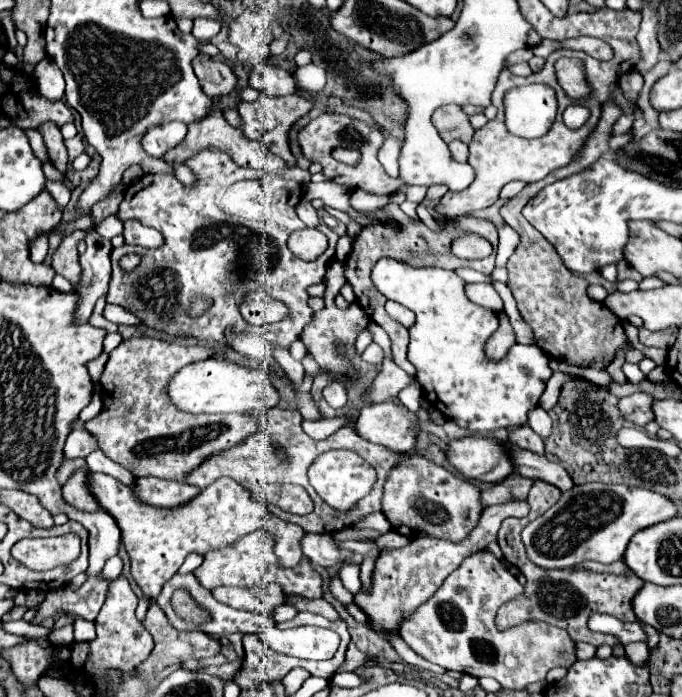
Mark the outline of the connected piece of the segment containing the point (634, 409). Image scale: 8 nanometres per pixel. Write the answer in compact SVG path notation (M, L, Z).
M631 394L619 400L619 412L625 420L633 422L635 426L645 426L647 422L653 420L651 402L653 396L649 394Z

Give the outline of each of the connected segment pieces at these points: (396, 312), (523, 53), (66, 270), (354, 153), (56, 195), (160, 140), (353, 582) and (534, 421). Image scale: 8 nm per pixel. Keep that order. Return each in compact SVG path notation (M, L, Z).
M387 300L387 314L393 320L397 320L399 324L403 324L405 328L411 328L413 322L415 322L415 314L409 308L405 308L405 306L401 306L399 302L393 302L393 300Z
M529 48L515 50L511 56L507 56L507 62L505 62L505 66L513 66L513 64L517 64L517 62L529 62L529 60L531 60L531 56L533 56L533 52L531 52Z
M89 229L75 230L69 236L63 238L63 242L59 244L59 248L55 250L53 258L51 258L51 266L57 274L61 274L63 278L67 278L69 282L77 282L79 280L79 254L77 254L77 244L85 239L85 234Z
M339 146L333 150L333 158L339 162L345 162L349 166L355 166L361 160L361 154L357 149Z
M46 180L46 188L62 210L66 207L71 198L70 191L60 182Z
M169 122L157 128L151 128L143 138L141 146L149 156L161 158L169 148L177 146L187 134L187 126L183 122Z
M345 562L345 564L341 564L341 568L339 568L339 578L343 580L345 588L347 588L351 594L355 594L355 592L361 588L359 574L361 574L359 562Z
M535 406L535 408L529 412L527 426L533 428L541 438L547 438L547 436L551 434L551 416L549 416L541 406Z

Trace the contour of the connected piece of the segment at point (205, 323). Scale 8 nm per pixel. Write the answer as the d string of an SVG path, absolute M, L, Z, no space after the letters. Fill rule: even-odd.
M203 150L187 164L197 174L197 184L193 188L183 186L177 178L167 174L145 174L125 188L125 198L119 206L117 218L123 222L139 220L147 226L157 228L163 232L165 244L159 250L141 248L139 256L143 256L143 260L131 272L125 272L119 266L119 260L129 254L131 246L113 248L113 278L109 284L107 302L129 310L147 328L181 338L197 338L205 342L217 342L221 346L231 346L231 340L225 334L227 330L255 330L251 324L245 324L239 306L245 302L245 296L253 292L253 284L261 284L263 274L269 274L269 270L279 266L279 272L287 274L287 304L291 304L291 318L273 324L267 340L281 348L289 348L295 340L301 338L305 324L309 324L313 318L313 310L307 304L309 294L305 296L303 290L309 284L323 280L325 268L335 256L335 244L339 236L325 224L319 224L317 230L329 238L329 248L313 262L305 262L287 248L289 234L307 228L295 214L295 204L301 196L301 188L295 182L285 182L279 178L281 184L291 188L291 208L275 208L271 222L237 220L217 208L217 192L225 190L233 182L260 179L262 171L239 167L231 162L225 152L217 150ZM293 190L297 190L297 196L293 196ZM199 298L211 300L211 308L203 316L189 316L189 304Z

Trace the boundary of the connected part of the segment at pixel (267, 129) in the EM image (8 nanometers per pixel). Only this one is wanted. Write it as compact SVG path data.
M259 94L259 98L255 102L243 102L243 104L239 104L239 114L241 114L241 120L243 120L241 130L245 132L247 138L259 140L273 154L277 154L283 160L287 160L287 164L295 164L295 160L293 160L291 152L289 152L287 132L289 132L289 128L291 128L293 122L297 122L305 112L309 112L311 106L313 106L313 100L295 96L295 94L293 96L285 96L285 98L269 98L265 94Z

